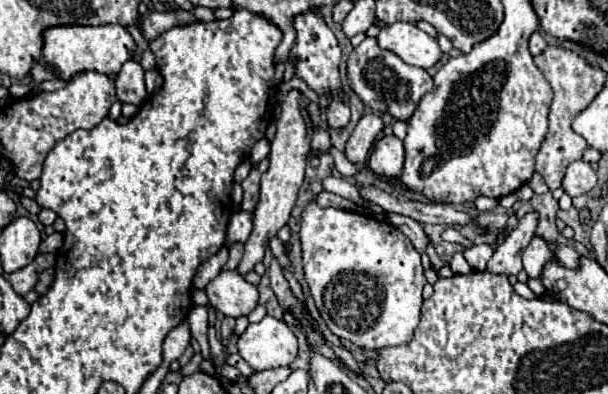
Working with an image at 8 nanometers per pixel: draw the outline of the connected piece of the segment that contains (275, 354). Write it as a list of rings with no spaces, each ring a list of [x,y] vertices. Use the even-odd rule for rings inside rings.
[[[266,315],[260,323],[254,323],[254,325],[250,323],[246,333],[242,337],[238,337],[236,345],[238,345],[238,351],[240,351],[242,359],[250,367],[254,367],[256,371],[288,367],[298,357],[298,339],[296,339],[296,335],[290,331],[290,327],[284,321],[278,321],[270,315]]]

